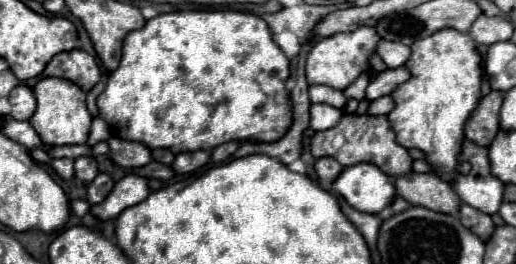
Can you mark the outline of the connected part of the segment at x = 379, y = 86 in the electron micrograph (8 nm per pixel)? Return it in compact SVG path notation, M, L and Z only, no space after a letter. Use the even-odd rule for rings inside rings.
M395 68L395 70L383 70L381 74L377 74L375 80L371 80L371 84L365 90L365 100L377 100L381 96L387 96L395 90L395 86L399 86L401 82L405 82L409 78L409 70L407 68Z

